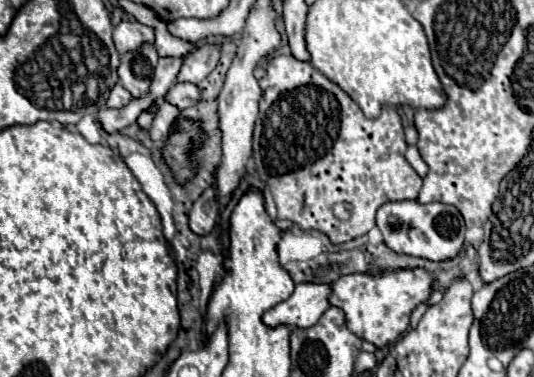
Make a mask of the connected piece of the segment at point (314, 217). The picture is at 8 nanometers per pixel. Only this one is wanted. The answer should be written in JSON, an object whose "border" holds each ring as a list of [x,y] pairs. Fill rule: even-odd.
{"border":[[[276,55],[266,67],[266,77],[260,79],[260,87],[262,101],[260,115],[254,127],[252,159],[260,181],[272,193],[278,209],[278,219],[288,219],[304,231],[322,231],[332,243],[340,245],[366,235],[376,225],[374,219],[380,205],[388,201],[418,199],[422,179],[404,159],[404,127],[394,107],[384,105],[380,117],[366,119],[346,91],[342,91],[326,75],[316,71],[310,63],[298,61],[292,55]],[[336,203],[352,205],[352,215],[348,221],[340,221],[332,213],[332,207]]]}

